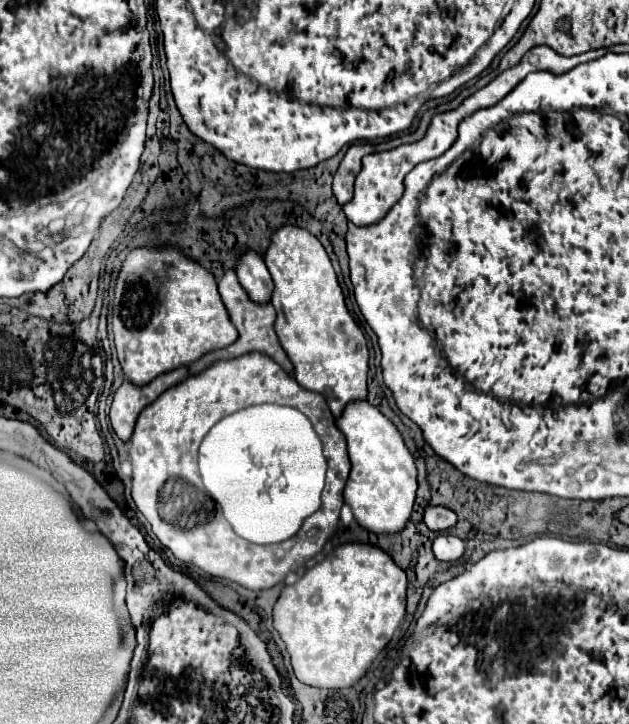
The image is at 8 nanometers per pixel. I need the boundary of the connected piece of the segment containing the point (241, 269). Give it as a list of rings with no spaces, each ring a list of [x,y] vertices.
[[[245,252],[237,264],[237,276],[249,298],[257,304],[267,304],[273,294],[273,280],[263,262],[255,252]]]

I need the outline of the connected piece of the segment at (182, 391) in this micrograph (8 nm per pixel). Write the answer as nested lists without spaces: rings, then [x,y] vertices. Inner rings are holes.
[[[251,352],[239,356],[237,360],[219,360],[205,372],[177,384],[177,388],[169,388],[165,396],[159,396],[153,404],[149,404],[149,408],[145,408],[145,412],[141,412],[129,454],[133,464],[133,500],[151,522],[153,534],[159,542],[181,562],[195,564],[209,576],[237,582],[255,592],[277,586],[291,570],[297,572],[307,560],[323,550],[325,542],[337,528],[339,510],[345,504],[343,488],[351,470],[345,436],[335,426],[335,418],[325,398],[317,392],[301,388],[295,378],[291,378],[277,362],[261,352]],[[263,402],[285,404],[305,412],[317,428],[317,434],[325,444],[325,458],[329,460],[321,512],[311,516],[293,540],[271,546],[241,540],[205,492],[197,472],[197,448],[213,424],[227,414]]]

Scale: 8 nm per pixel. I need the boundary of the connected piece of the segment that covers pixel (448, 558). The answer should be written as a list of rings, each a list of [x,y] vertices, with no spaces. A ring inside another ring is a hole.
[[[439,534],[433,542],[433,554],[439,562],[457,562],[465,552],[465,542],[451,534]]]

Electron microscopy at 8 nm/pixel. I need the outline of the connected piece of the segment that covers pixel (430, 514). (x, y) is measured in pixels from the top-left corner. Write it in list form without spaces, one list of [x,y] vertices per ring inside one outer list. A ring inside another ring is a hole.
[[[427,506],[423,520],[427,528],[433,532],[447,532],[457,524],[457,514],[443,506]]]

